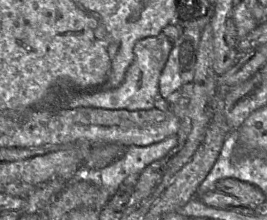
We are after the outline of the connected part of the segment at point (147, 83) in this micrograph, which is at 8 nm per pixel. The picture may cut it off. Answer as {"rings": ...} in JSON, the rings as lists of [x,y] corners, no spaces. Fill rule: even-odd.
{"rings":[[[162,32],[158,36],[141,39],[134,46],[133,62],[128,67],[125,78],[119,87],[106,91],[59,90],[58,93],[55,93],[50,98],[47,107],[52,109],[88,107],[107,110],[125,109],[129,111],[156,108],[161,104],[159,77],[165,67],[172,47],[173,43]]]}

